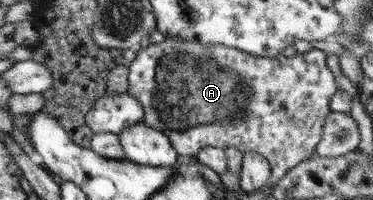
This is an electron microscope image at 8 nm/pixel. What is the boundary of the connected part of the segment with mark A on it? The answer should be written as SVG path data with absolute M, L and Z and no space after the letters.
M178 37L168 38L158 43L149 43L136 51L135 57L127 66L127 93L142 107L140 122L166 136L179 158L194 157L203 146L215 146L223 149L233 146L242 153L254 151L268 161L270 167L269 179L276 182L285 175L286 171L290 171L293 166L310 157L313 154L314 146L320 141L324 119L331 112L329 109L330 97L336 90L333 74L325 63L325 57L326 55L322 51L312 48L310 51L297 53L290 57L276 55L272 58L264 58L222 44L200 44L195 41L182 40Z

